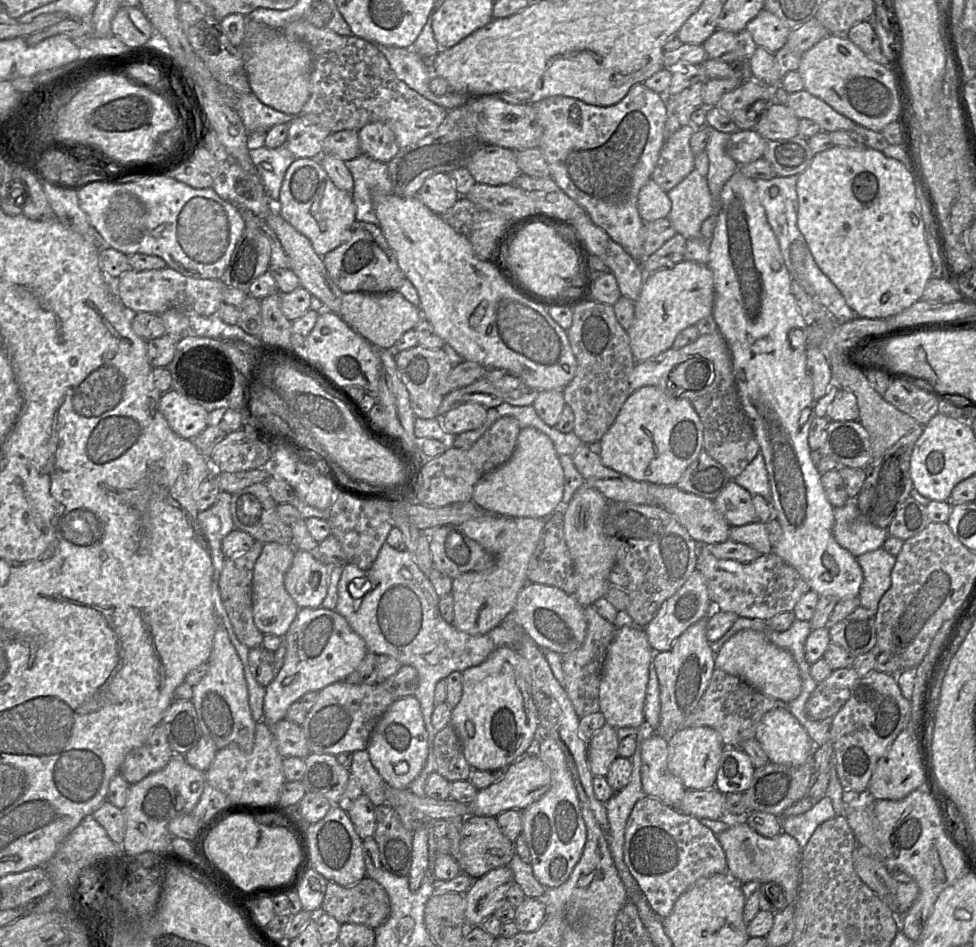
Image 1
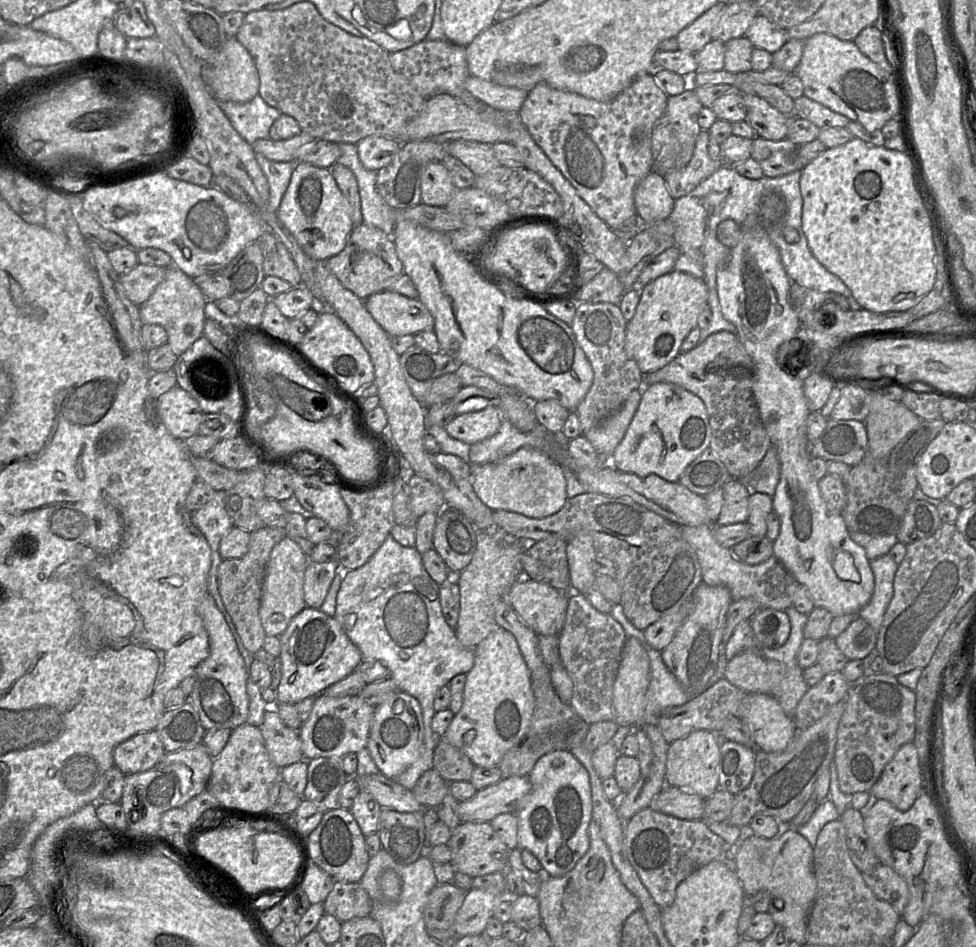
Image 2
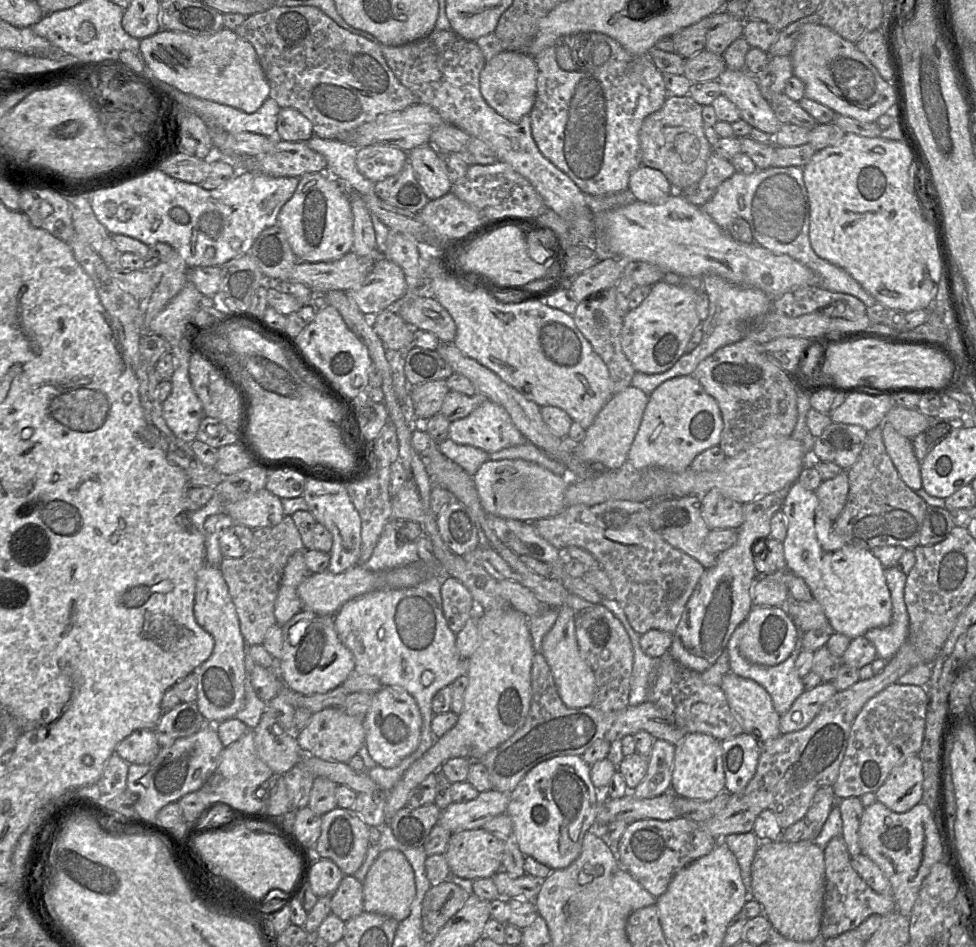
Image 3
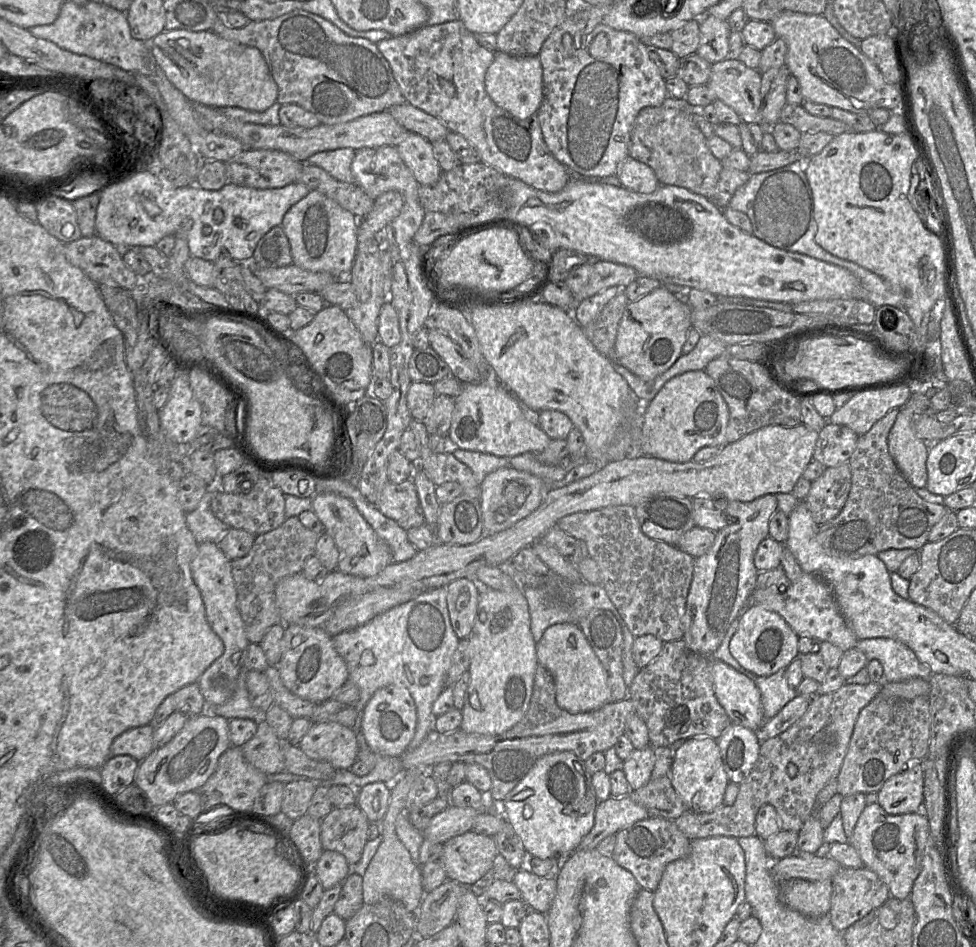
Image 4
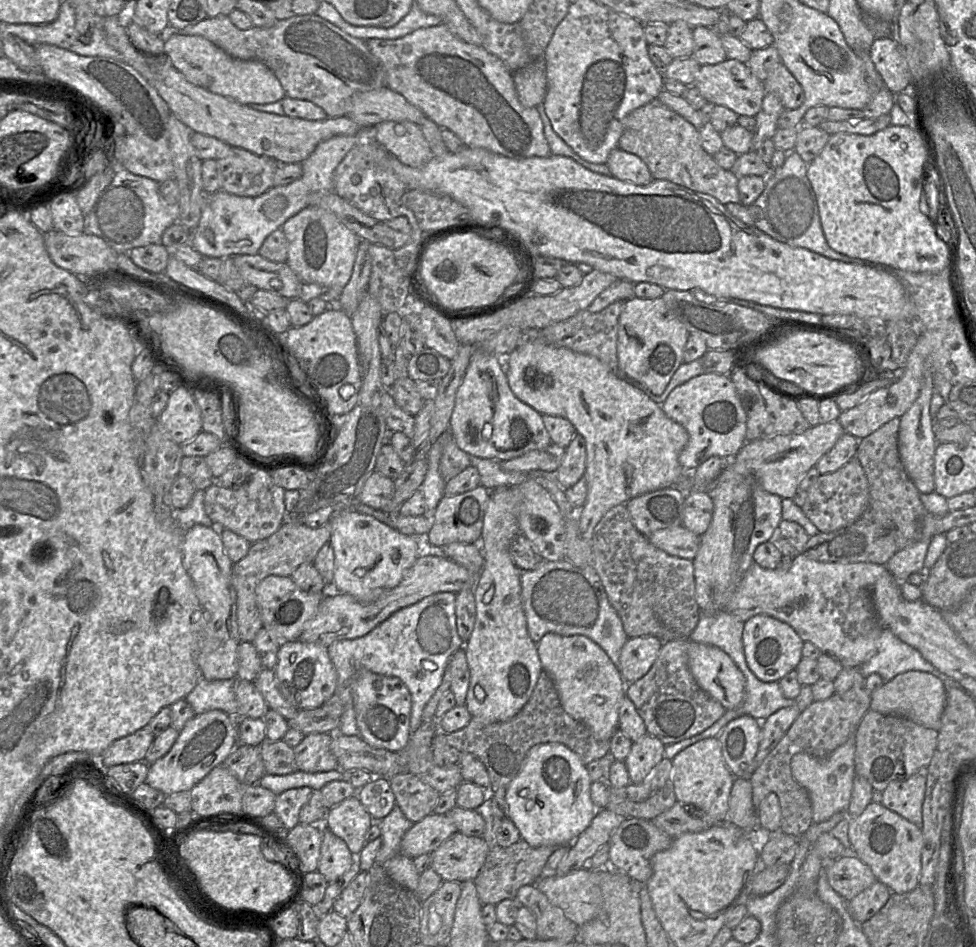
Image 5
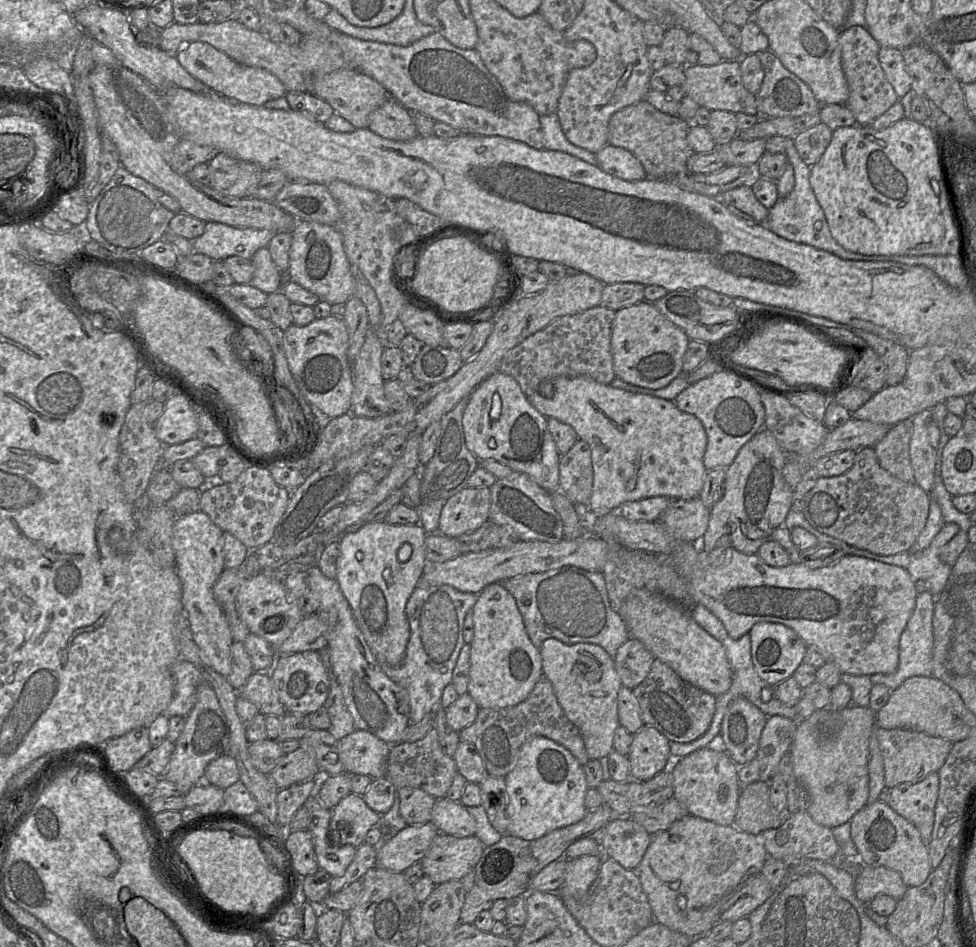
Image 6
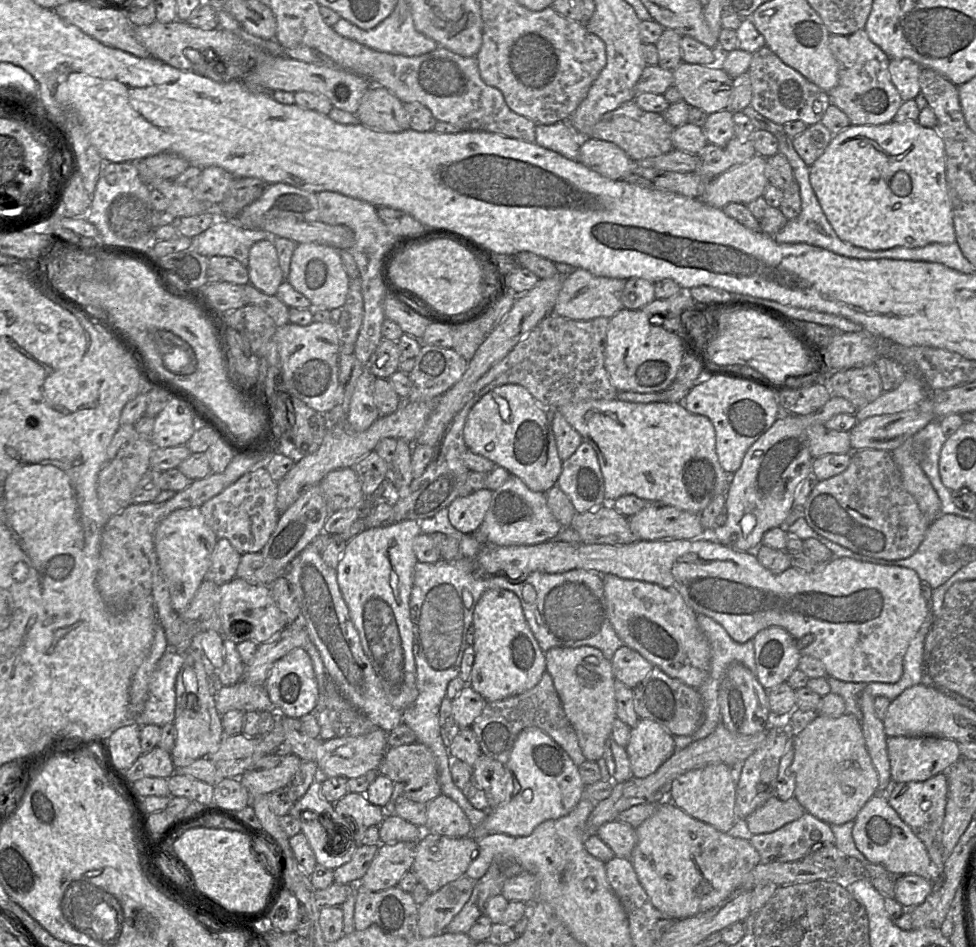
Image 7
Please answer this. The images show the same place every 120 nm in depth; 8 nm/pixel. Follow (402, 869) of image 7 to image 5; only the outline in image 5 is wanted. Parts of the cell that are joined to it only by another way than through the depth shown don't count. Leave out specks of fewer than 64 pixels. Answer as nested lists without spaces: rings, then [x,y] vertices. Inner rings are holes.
[[[431,813],[407,830],[399,854],[409,858],[430,854],[455,833],[457,828],[447,815]]]

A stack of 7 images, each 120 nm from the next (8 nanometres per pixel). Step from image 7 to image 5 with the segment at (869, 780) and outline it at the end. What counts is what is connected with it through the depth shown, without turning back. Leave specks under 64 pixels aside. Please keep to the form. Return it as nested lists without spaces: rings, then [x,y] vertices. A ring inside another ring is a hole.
[[[855,731],[848,740],[826,758],[817,758],[804,752],[795,754],[790,763],[793,778],[809,793],[813,823],[828,820],[837,812],[847,812],[852,796],[855,772]]]

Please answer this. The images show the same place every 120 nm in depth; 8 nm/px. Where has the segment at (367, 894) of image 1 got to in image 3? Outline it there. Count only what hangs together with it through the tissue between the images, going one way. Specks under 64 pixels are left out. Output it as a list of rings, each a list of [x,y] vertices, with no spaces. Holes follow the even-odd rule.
[[[344,876],[331,895],[331,912],[347,922],[363,911],[363,884],[354,876]]]

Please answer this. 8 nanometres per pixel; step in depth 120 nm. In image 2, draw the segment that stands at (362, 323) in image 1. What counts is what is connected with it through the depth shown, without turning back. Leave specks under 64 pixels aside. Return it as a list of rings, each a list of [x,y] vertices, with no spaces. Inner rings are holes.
[[[376,292],[364,300],[373,319],[389,336],[415,335],[434,330],[434,318],[418,298],[408,298],[396,292]]]

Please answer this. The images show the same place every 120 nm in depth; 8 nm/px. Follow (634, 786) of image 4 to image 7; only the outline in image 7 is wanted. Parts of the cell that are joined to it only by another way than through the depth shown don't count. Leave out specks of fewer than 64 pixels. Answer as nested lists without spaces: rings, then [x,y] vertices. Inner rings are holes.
[[[639,719],[631,728],[626,746],[633,777],[653,774],[675,752],[674,736],[650,719]]]

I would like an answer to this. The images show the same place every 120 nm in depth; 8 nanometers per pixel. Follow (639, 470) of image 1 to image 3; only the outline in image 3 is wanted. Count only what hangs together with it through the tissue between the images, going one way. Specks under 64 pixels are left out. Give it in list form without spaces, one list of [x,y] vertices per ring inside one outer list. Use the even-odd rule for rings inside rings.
[[[692,375],[668,379],[648,396],[639,428],[627,454],[627,465],[634,470],[659,467],[671,472],[682,472],[689,468],[699,453],[719,444],[722,430],[723,420],[718,403],[697,379]]]

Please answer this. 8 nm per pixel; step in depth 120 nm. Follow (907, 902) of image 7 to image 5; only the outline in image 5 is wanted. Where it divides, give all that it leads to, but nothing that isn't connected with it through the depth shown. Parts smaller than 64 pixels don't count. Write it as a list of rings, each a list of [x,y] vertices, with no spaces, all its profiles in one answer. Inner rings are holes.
[[[840,857],[831,863],[824,862],[824,870],[830,886],[846,901],[851,900],[877,881],[871,868],[858,857]]]

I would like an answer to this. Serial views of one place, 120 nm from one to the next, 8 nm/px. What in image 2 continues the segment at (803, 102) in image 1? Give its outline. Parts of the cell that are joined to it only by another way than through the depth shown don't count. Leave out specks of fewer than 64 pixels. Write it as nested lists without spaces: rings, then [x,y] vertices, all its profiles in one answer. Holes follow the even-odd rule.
[[[805,95],[794,100],[794,109],[795,117],[806,119],[819,129],[846,127],[850,121],[847,117],[807,98]]]

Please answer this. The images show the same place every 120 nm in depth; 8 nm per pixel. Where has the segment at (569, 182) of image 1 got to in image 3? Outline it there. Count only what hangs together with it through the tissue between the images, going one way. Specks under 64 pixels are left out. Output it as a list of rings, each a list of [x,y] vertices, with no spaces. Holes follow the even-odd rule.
[[[605,35],[605,42],[595,42],[593,45],[598,43],[607,43],[610,46],[610,56],[608,60],[600,66],[595,66],[588,62],[588,55],[586,55],[583,49],[585,42],[579,41],[574,44],[572,50],[572,58],[576,64],[576,69],[573,71],[562,70],[556,59],[557,45],[553,44],[544,49],[538,56],[535,57],[537,64],[537,90],[534,106],[529,114],[531,119],[531,131],[532,137],[540,150],[540,152],[554,164],[558,169],[564,172],[569,178],[578,186],[578,188],[585,195],[604,195],[616,193],[628,189],[628,181],[631,173],[641,166],[641,153],[639,143],[639,132],[644,119],[650,114],[658,111],[664,104],[666,98],[669,96],[666,90],[663,74],[656,68],[654,63],[649,59],[647,55],[633,56],[629,54],[616,40]]]

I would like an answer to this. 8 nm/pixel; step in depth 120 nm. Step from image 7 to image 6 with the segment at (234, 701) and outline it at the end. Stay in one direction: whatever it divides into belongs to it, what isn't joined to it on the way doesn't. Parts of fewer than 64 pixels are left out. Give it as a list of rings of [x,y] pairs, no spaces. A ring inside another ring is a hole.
[[[253,672],[245,686],[237,692],[238,695],[253,703],[263,715],[282,717],[287,713],[275,692],[269,672]]]

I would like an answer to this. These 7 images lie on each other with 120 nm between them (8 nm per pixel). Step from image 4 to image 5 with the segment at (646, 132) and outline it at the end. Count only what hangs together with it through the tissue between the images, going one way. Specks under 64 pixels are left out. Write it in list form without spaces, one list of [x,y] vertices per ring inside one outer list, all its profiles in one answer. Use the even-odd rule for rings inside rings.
[[[658,99],[637,108],[623,120],[618,147],[641,158],[653,179],[668,180],[693,192],[708,194],[723,205],[739,203],[739,178],[720,167],[703,149],[697,128]]]

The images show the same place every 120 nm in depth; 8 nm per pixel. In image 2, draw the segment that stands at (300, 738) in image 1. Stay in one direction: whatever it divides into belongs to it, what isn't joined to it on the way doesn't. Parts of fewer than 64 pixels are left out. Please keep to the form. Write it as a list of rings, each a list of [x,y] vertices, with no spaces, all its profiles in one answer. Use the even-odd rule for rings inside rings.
[[[274,707],[265,711],[260,730],[269,756],[279,768],[304,760],[298,731],[286,726]]]

